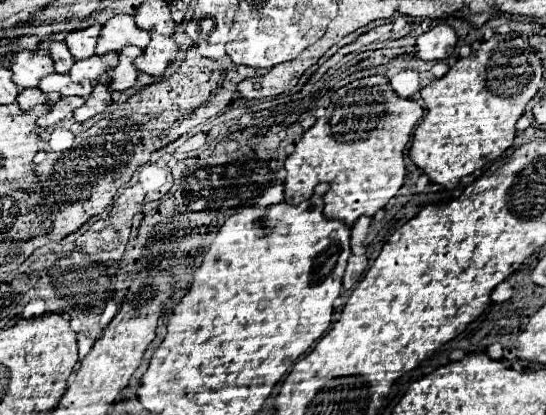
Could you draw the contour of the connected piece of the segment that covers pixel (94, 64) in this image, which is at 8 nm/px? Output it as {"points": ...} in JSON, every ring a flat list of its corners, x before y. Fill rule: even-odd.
{"points":[[105,53,105,55,93,55,89,59,81,59,75,61,73,67,69,69,69,77,73,81,81,81,81,79,89,79,95,81,99,75,109,73,111,67,117,65,117,53]]}

